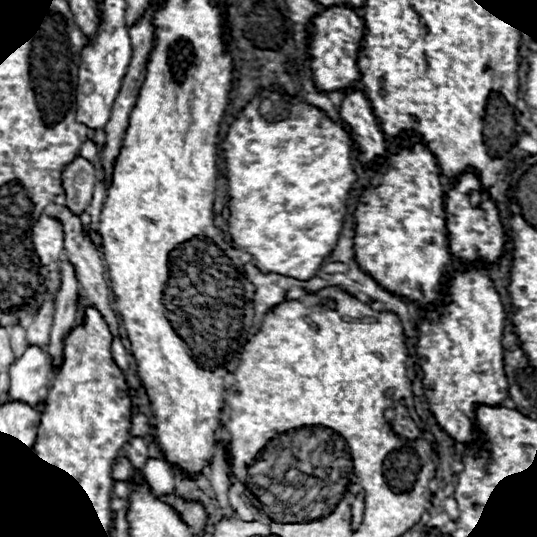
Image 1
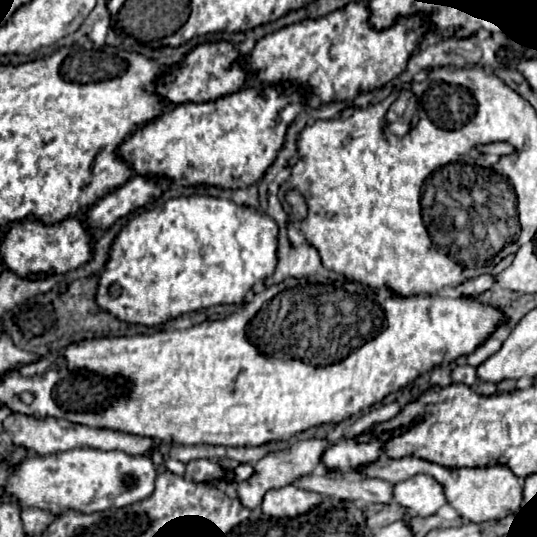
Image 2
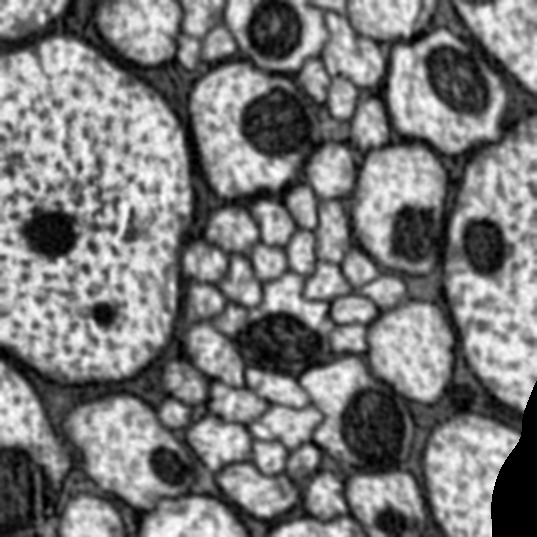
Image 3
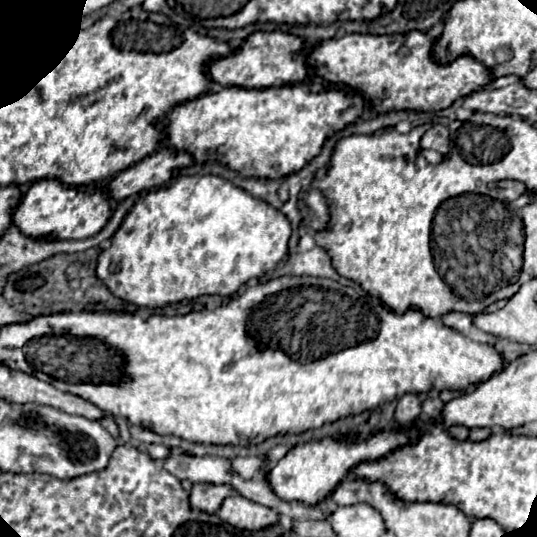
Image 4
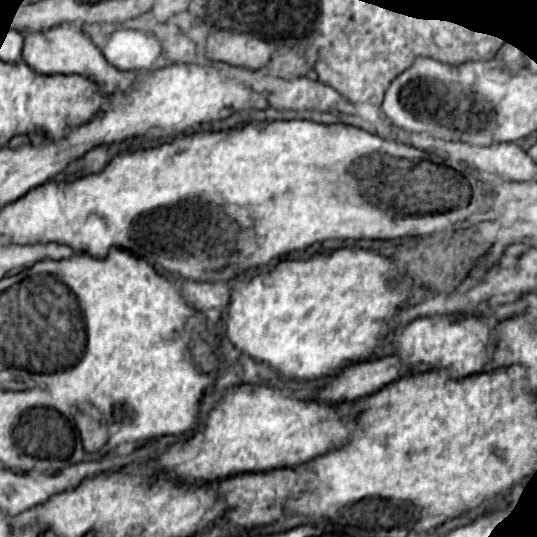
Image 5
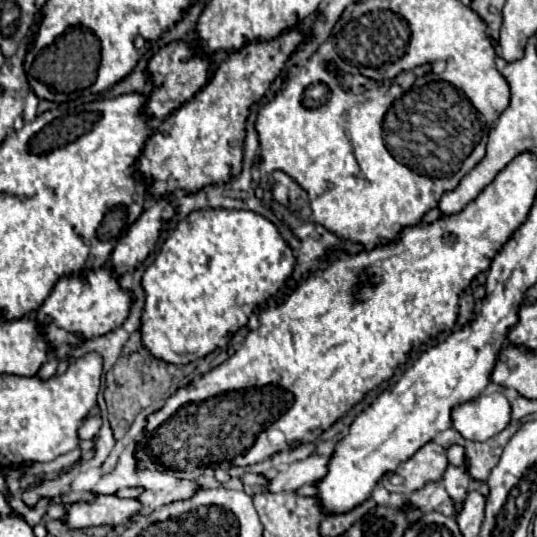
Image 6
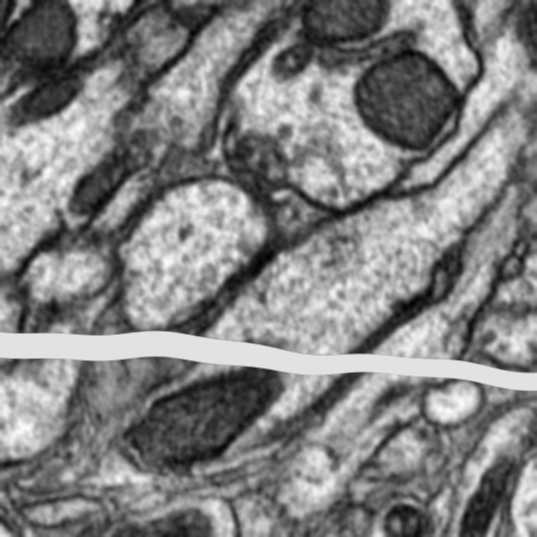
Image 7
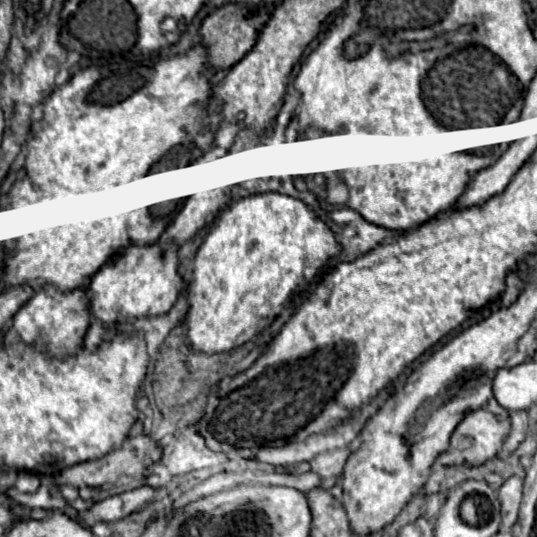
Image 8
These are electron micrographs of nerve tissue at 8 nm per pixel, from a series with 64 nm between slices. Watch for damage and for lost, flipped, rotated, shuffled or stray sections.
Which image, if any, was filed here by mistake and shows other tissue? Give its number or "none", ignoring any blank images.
3

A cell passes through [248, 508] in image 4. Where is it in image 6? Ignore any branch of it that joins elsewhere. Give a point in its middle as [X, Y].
[428, 465]

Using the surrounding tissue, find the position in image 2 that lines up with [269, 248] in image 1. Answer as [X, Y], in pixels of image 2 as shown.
[248, 265]

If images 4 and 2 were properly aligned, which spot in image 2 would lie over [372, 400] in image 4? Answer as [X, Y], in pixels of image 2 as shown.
[401, 383]

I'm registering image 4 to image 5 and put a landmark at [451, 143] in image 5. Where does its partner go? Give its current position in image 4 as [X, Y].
[45, 398]

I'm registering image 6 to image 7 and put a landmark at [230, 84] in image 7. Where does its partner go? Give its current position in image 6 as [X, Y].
[259, 113]

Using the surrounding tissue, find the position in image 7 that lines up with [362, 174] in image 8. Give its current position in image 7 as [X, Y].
[301, 148]

